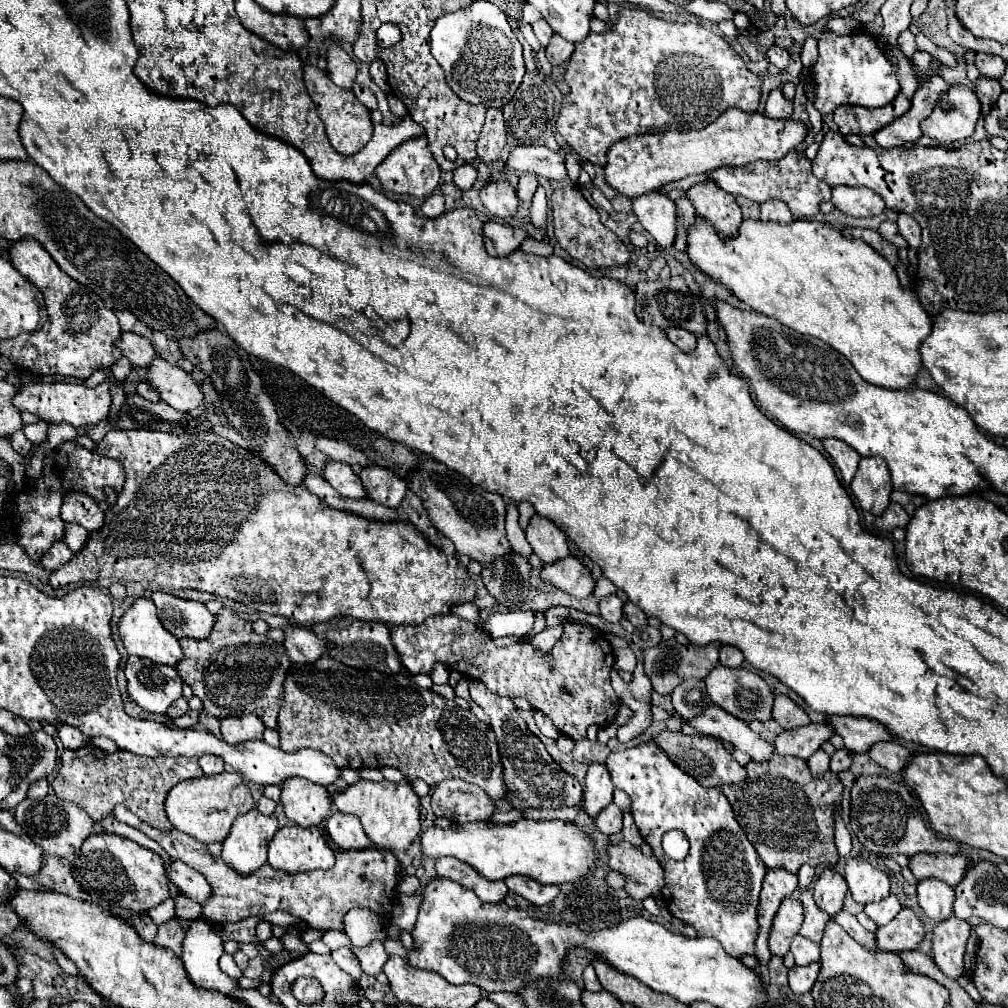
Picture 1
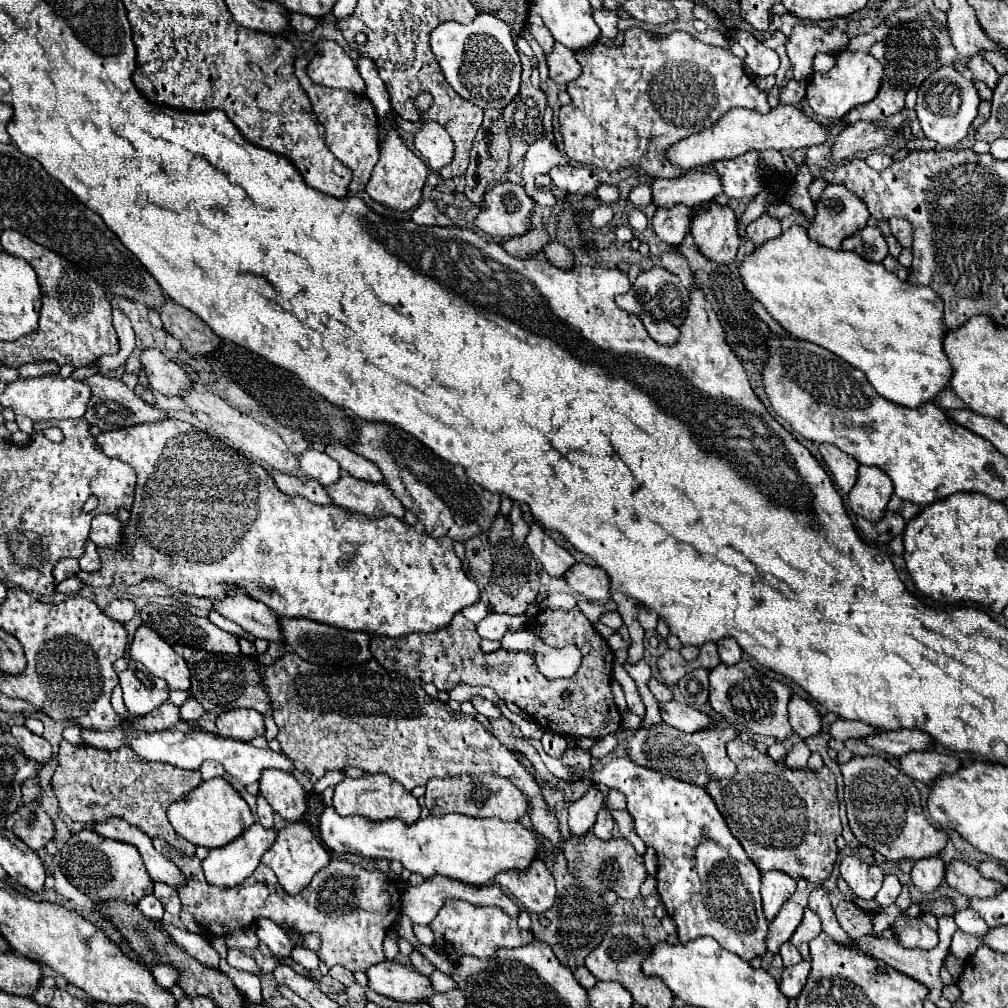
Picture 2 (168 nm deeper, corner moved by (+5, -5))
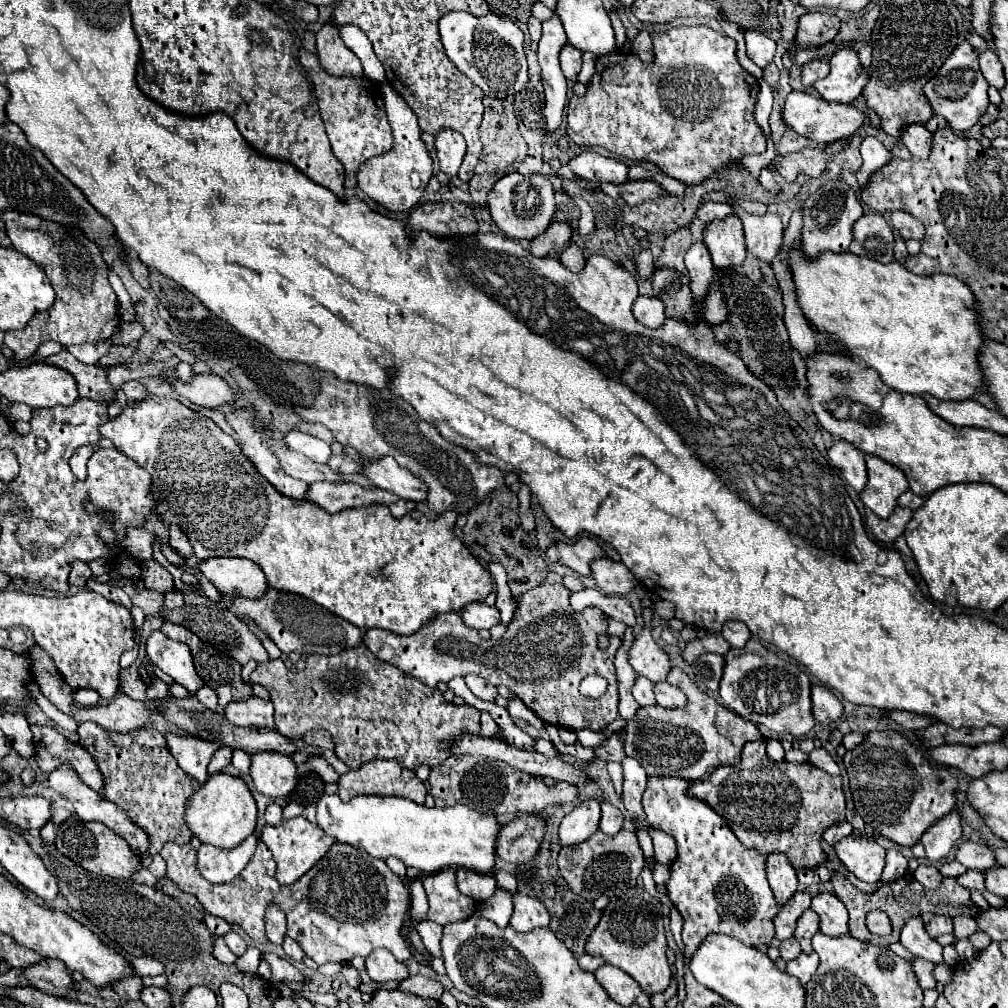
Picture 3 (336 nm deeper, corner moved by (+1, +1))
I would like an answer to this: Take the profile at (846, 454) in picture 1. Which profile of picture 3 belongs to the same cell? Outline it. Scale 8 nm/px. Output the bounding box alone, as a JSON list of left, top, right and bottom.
[827,440,867,492]

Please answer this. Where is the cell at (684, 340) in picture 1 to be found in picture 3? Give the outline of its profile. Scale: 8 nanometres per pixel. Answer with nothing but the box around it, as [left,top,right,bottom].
[633,296,667,328]

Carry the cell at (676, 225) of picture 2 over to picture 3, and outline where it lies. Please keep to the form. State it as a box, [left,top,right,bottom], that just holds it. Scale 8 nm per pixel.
[695,202,733,224]

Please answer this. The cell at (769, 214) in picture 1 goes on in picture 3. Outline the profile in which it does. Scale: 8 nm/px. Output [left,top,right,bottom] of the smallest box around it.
[737,208,783,264]

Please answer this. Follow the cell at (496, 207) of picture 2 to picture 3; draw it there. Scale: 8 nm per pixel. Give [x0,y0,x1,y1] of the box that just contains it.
[487,172,557,240]

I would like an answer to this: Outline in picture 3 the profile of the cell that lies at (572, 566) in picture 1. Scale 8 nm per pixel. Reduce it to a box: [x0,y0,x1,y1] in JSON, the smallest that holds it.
[591,556,637,594]

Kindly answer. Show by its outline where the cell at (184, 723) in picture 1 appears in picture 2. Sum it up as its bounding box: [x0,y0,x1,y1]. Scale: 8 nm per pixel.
[181,696,203,720]

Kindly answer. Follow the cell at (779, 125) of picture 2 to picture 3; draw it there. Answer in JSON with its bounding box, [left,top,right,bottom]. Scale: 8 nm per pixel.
[781,92,863,144]

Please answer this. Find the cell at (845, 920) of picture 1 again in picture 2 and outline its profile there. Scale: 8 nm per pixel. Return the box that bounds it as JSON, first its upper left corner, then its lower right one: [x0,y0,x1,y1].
[855,920,957,1002]

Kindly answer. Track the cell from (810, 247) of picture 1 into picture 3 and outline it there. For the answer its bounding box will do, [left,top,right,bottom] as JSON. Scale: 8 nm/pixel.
[789,242,983,400]

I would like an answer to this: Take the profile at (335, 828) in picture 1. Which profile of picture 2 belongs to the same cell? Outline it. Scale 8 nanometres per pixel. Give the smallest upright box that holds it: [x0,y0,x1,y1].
[319,806,541,886]

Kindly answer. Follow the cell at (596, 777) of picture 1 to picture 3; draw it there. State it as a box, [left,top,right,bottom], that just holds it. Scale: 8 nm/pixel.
[559,798,599,846]

